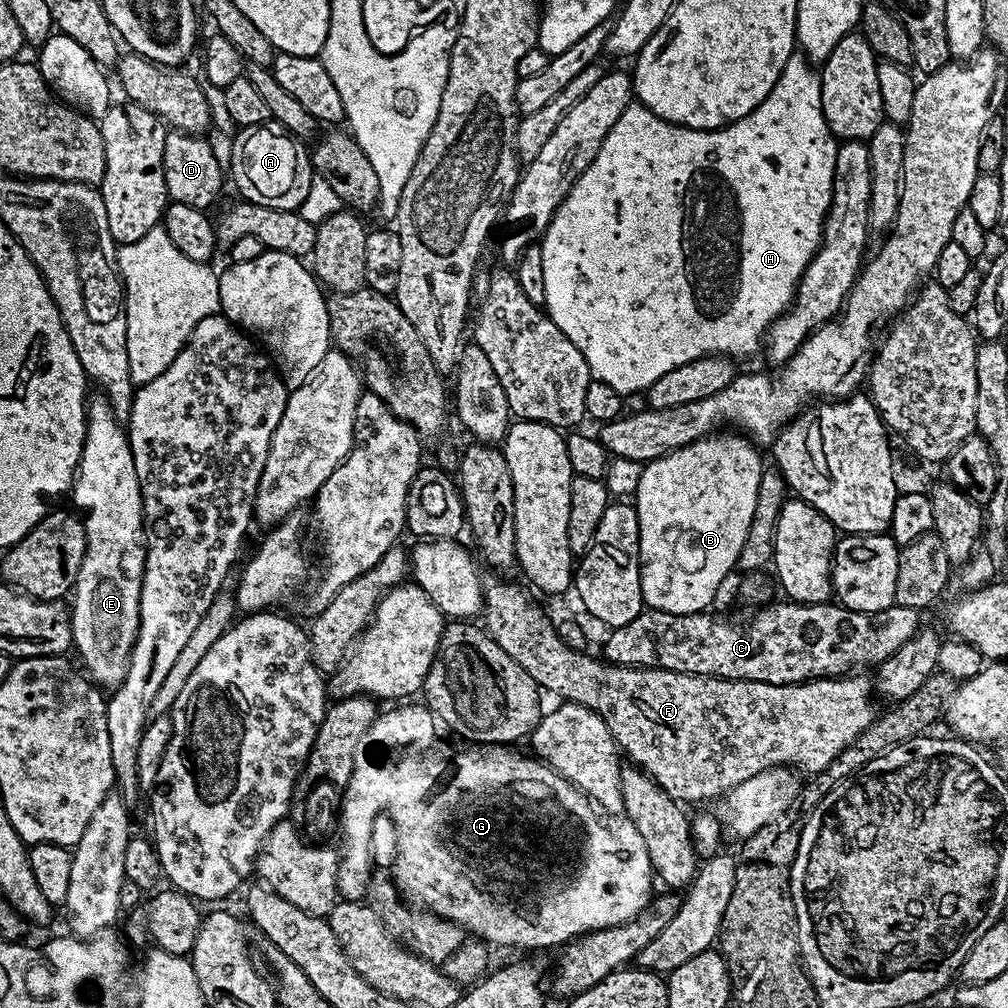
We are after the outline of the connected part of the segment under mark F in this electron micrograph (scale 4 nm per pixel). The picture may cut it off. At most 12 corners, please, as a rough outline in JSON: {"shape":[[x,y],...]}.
{"shape":[[504,578],[482,627],[604,719],[685,805],[821,772],[872,725],[864,674],[767,684],[568,647]]}

